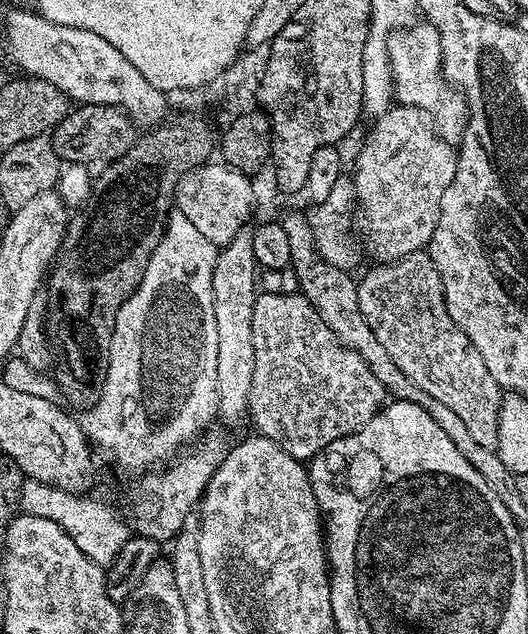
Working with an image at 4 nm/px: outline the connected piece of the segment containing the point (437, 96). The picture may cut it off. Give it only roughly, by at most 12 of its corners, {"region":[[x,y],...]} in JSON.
{"region":[[413,23],[388,41],[395,100],[422,110],[459,146],[464,94],[444,78],[435,27]]}

